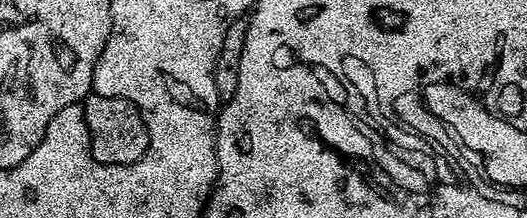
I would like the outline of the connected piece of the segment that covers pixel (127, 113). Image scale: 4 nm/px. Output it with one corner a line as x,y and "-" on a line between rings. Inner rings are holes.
93,93
86,96
81,102
82,112
84,113
83,130
86,131
86,152
91,156
92,164
105,169
132,169
140,166
143,161
148,161
150,146
153,145
150,136
150,122
146,112
140,106
140,100
129,99
125,93

